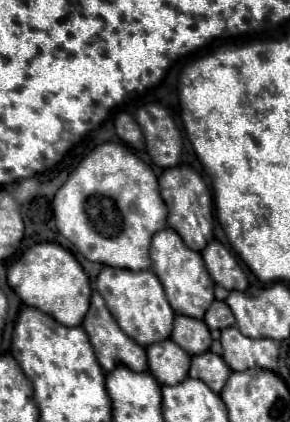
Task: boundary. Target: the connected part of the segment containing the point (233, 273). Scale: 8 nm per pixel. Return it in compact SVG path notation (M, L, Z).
M213 239L207 249L203 249L203 261L207 265L207 271L211 273L213 281L225 289L247 289L247 277L235 259L235 255L217 239Z

